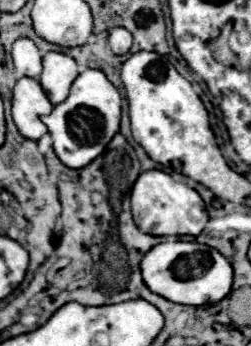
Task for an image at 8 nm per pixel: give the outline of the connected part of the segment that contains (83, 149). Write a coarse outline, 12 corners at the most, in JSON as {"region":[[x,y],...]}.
{"region":[[85,70],[43,124],[67,168],[85,168],[119,132],[121,96]]}

